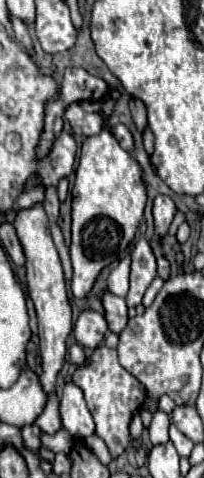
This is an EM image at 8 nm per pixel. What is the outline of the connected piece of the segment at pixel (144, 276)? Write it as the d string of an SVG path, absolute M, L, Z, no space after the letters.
M145 237L137 239L131 257L133 257L133 263L131 263L131 287L127 293L127 305L137 307L141 305L145 289L157 277L157 263Z

